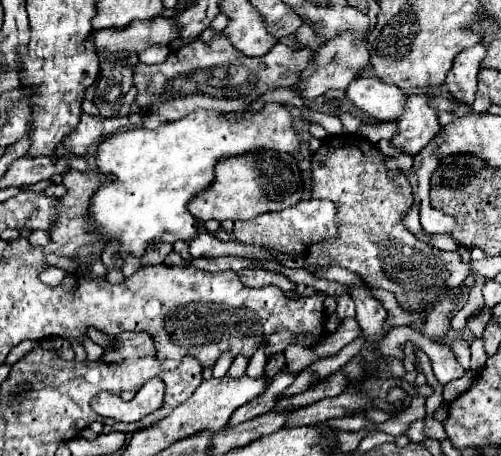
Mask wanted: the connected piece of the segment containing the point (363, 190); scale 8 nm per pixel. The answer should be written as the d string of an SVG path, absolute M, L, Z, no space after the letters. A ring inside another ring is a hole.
M351 133L329 135L323 145L313 153L311 159L311 181L313 181L313 199L331 199L337 205L337 223L339 235L333 241L325 241L313 245L307 255L307 265L313 269L327 269L333 265L345 267L357 273L367 285L387 289L395 295L397 303L411 313L431 311L433 303L437 303L443 295L453 293L461 281L471 273L471 267L461 263L457 251L439 251L411 235L405 225L403 217L407 209L413 205L413 189L407 177L397 171L395 177L389 177L389 169L385 165L385 157L377 145L373 145L365 137L353 137Z

